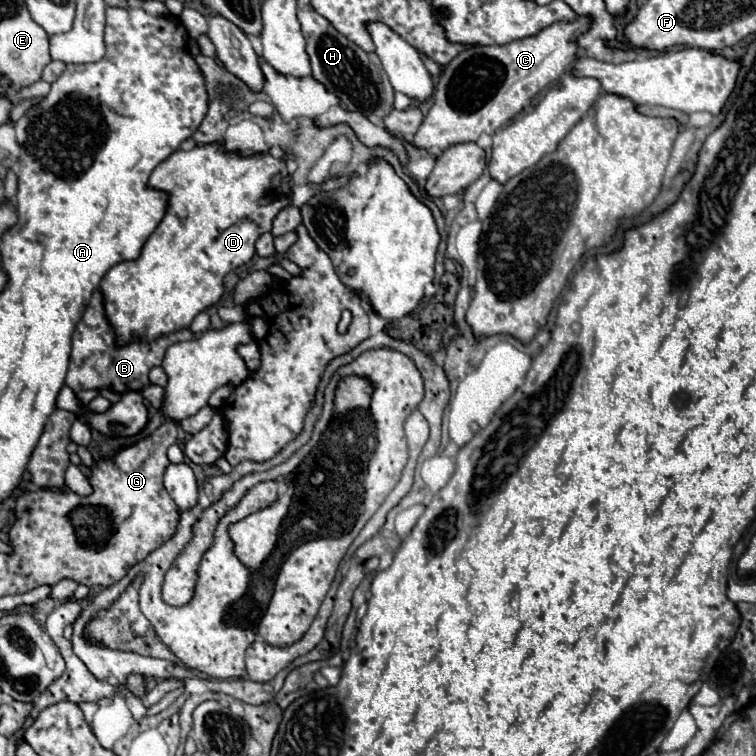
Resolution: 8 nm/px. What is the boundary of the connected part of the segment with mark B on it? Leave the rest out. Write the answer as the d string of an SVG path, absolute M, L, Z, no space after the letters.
M96 290L72 336L72 356L70 356L70 368L66 374L66 386L70 386L74 392L80 392L86 388L94 388L94 390L108 388L120 394L130 390L142 390L144 386L150 384L148 370L162 364L166 348L170 344L192 340L192 338L194 338L194 332L190 328L180 328L176 332L158 336L152 342L128 342L124 346L118 346L114 328L110 326L104 312L104 296L100 290Z

